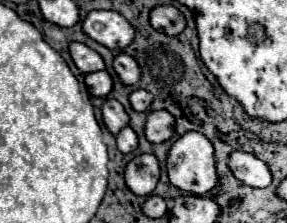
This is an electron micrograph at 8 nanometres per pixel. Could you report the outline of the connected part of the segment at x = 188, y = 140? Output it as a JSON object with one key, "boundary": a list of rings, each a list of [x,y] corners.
{"boundary":[[[198,131],[178,137],[168,151],[168,177],[172,185],[194,195],[214,189],[218,173],[210,139]]]}

